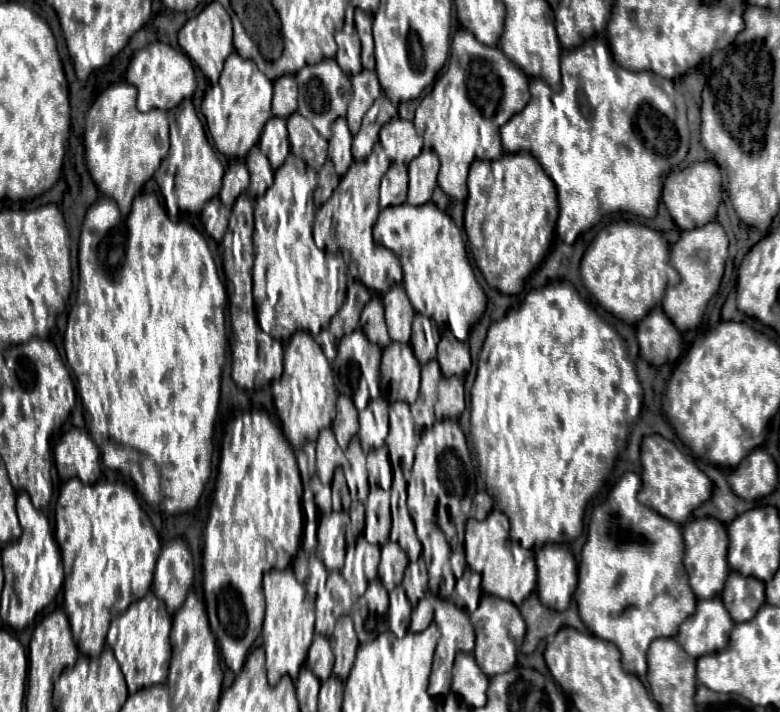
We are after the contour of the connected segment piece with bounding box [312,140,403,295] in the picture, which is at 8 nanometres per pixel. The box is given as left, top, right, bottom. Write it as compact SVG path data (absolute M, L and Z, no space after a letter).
M378 140L371 155L349 167L330 199L317 211L312 231L318 248L331 253L340 251L351 276L379 295L387 293L391 285L399 285L403 281L397 255L375 243L371 235L379 215L379 181L394 162L387 157Z

